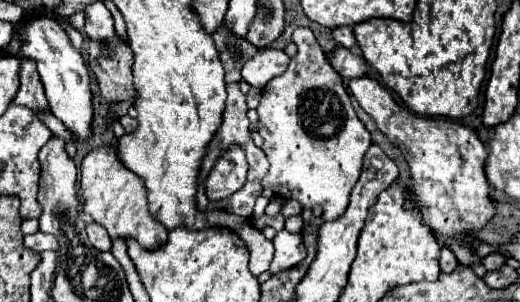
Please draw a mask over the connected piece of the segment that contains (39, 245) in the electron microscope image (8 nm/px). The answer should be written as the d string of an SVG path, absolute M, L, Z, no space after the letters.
M37 232L31 236L25 236L25 246L35 250L35 252L43 252L43 250L57 250L57 238L45 232Z

